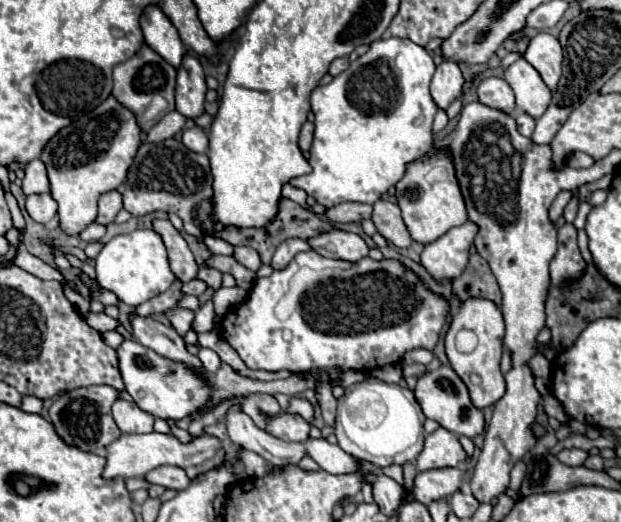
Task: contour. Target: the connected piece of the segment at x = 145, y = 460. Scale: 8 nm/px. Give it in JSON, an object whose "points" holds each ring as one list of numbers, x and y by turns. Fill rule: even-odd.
{"points":[[146,433,146,435,120,435,114,443,106,447,106,467,102,471,104,479,132,479,132,477,144,477,148,471,162,467,162,465,174,465,174,467,196,467,202,465,206,459,212,459,222,449,222,443,216,437,202,435,194,437,192,443,182,445,172,435,162,433]]}

